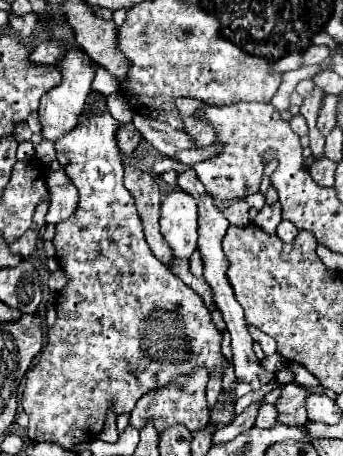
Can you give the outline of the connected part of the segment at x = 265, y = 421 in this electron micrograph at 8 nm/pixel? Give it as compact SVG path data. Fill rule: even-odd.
M270 403L262 405L258 415L256 415L256 423L254 425L260 427L260 429L270 429L274 423L276 423L276 407L270 405Z

